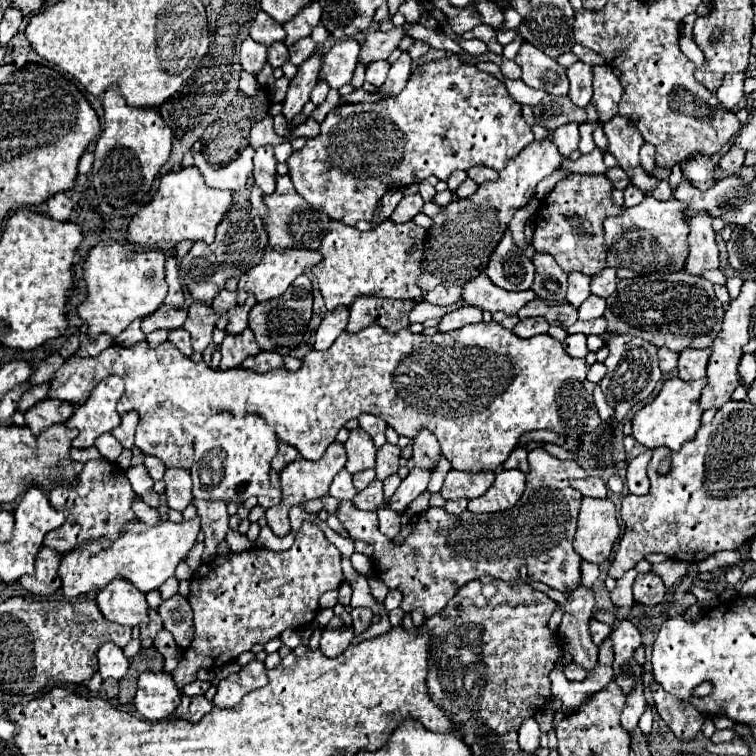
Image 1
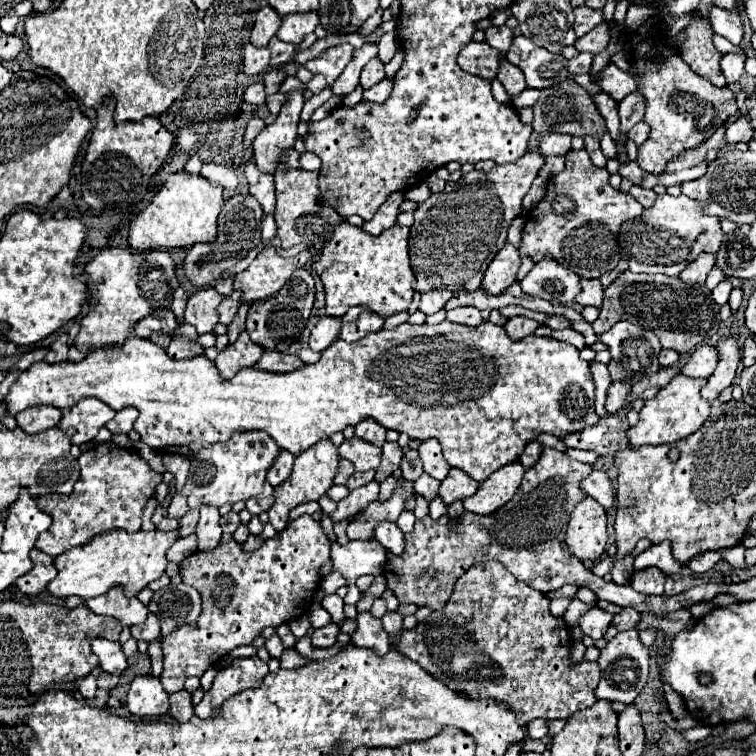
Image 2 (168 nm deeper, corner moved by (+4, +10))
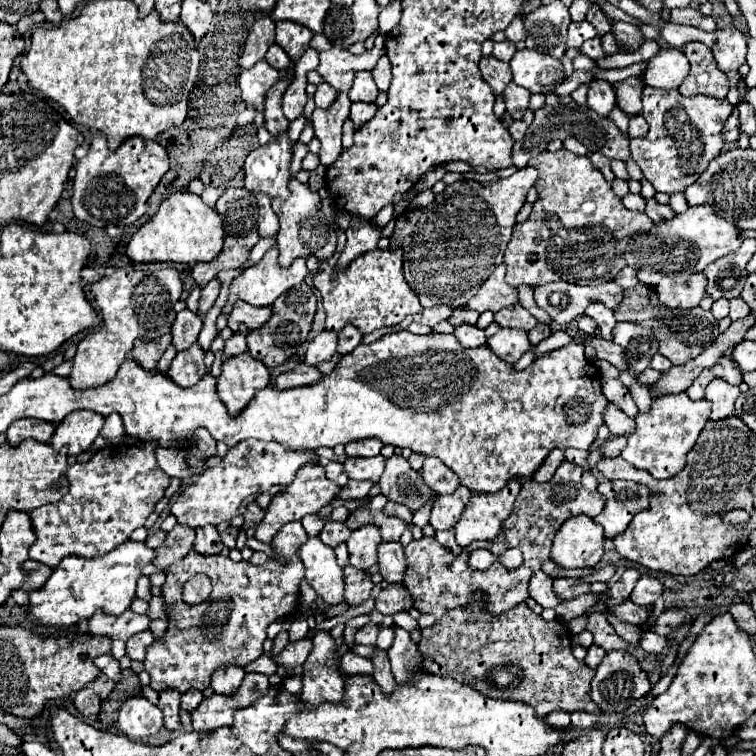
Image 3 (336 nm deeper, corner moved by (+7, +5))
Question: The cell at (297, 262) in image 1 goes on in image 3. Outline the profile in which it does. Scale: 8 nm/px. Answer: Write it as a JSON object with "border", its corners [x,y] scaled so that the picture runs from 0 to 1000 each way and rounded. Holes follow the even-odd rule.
{"border":[[[360,327],[360,329],[352,332],[352,337],[347,340],[344,348],[339,348],[339,351],[331,353],[331,356],[325,356],[320,364],[315,364],[315,366],[304,374],[302,401],[299,401],[299,406],[296,406],[296,414],[302,417],[315,396],[320,396],[323,401],[336,403],[336,406],[352,406],[352,403],[360,403],[376,385],[381,385],[384,380],[399,374],[399,372],[407,366],[407,361],[410,361],[410,358],[407,358],[402,343],[389,343],[389,348],[386,348],[381,356],[370,353],[370,351],[368,351],[368,329]]]}

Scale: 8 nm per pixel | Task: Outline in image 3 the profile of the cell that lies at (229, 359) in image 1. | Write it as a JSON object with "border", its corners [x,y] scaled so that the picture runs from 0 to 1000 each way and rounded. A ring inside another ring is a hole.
{"border":[[[331,467],[299,475],[294,496],[288,501],[288,525],[299,536],[302,546],[312,552],[339,522],[339,517],[354,512],[357,491],[344,478],[333,475]]]}

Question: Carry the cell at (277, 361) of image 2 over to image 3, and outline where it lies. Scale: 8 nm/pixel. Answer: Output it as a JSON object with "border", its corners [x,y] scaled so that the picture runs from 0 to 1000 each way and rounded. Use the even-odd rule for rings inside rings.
{"border":[[[394,480],[386,491],[368,496],[362,507],[365,507],[368,515],[386,515],[386,512],[415,509],[423,501],[426,501],[426,493],[418,485],[410,485],[405,480]]]}

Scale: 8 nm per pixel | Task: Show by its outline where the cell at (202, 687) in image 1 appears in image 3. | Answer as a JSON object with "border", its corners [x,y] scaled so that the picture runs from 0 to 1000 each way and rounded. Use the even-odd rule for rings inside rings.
{"border":[[[251,911],[249,917],[243,917],[241,919],[241,927],[238,927],[238,935],[243,938],[243,940],[257,940],[262,933],[265,933],[265,927],[270,925],[270,919],[267,919],[267,914],[259,914],[259,911]]]}

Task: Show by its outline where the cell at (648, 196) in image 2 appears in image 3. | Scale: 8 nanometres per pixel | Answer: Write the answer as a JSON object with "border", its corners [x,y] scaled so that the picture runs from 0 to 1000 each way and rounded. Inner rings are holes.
{"border":[[[857,263],[857,266],[854,266],[854,284],[857,284],[865,295],[873,295],[873,292],[889,290],[894,282],[889,279],[886,271],[873,271],[873,269],[868,269],[865,263]]]}

